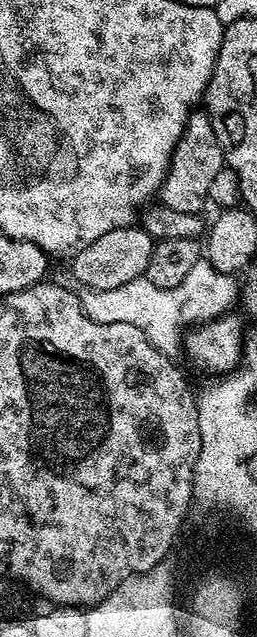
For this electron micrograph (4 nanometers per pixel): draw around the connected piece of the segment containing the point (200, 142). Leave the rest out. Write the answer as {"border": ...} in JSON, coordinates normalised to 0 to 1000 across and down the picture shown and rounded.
{"border":[[[798,176],[747,177],[626,294],[630,322],[677,327],[685,333],[778,334],[794,328],[786,323],[809,322],[813,289],[844,278],[844,270],[860,270],[868,259],[868,234],[844,220],[844,207],[829,207],[821,184]]]}

